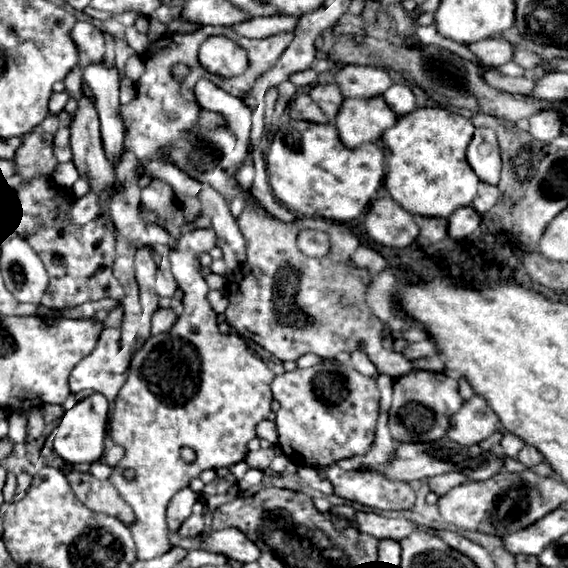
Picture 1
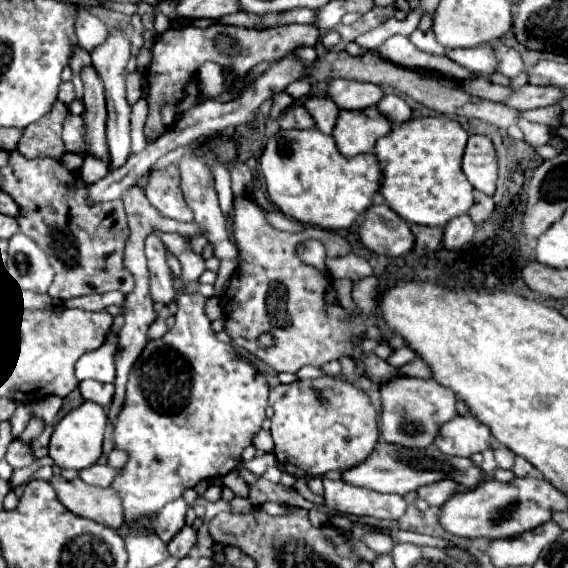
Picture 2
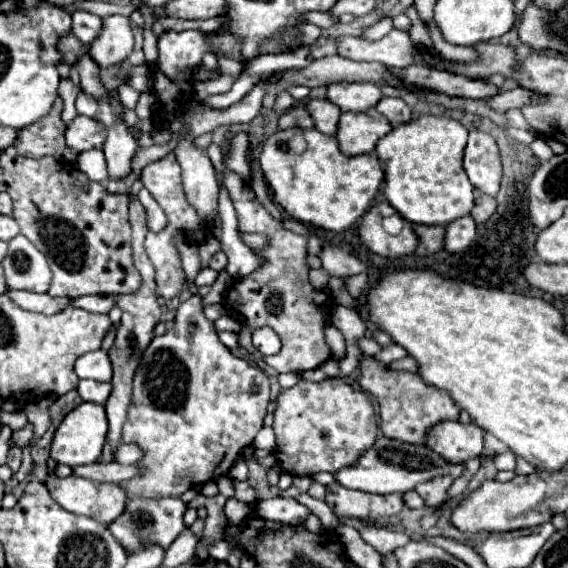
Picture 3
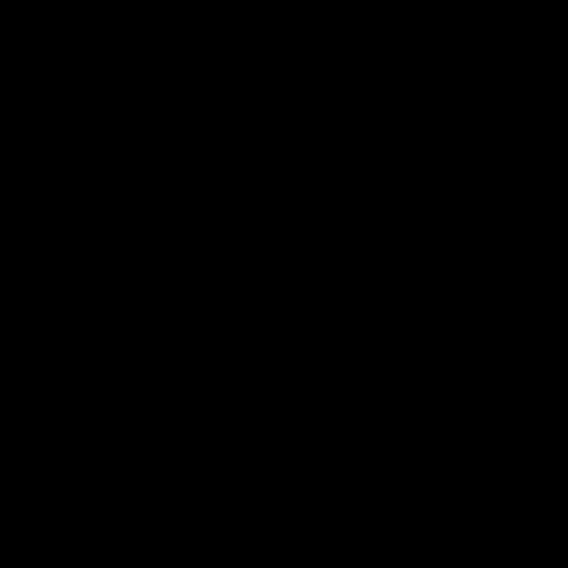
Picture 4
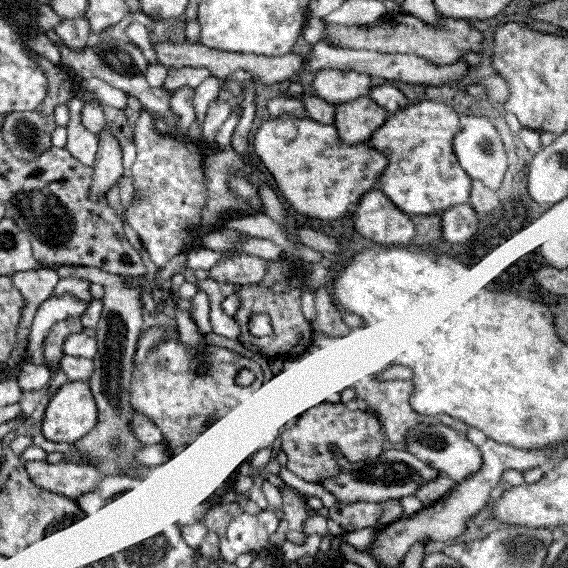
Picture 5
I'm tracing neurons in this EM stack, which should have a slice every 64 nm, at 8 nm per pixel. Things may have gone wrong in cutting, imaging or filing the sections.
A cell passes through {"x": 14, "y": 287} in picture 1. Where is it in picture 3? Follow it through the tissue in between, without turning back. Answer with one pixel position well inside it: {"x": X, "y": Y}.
{"x": 27, "y": 270}

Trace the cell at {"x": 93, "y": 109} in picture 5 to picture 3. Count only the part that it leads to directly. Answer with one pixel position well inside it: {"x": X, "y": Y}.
{"x": 84, "y": 133}

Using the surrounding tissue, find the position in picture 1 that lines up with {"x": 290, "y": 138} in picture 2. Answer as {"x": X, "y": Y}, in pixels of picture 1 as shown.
{"x": 296, "y": 129}

